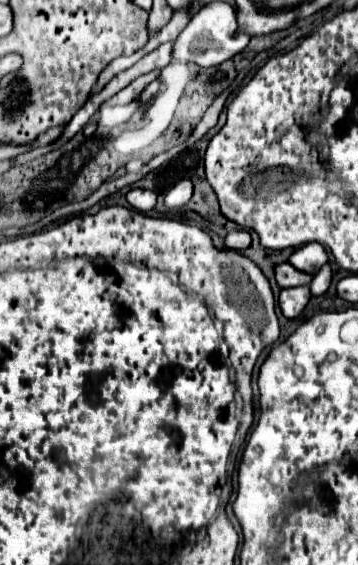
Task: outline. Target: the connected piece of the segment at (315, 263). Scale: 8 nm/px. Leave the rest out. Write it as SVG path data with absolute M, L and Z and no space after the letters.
M306 244L302 248L298 248L290 260L288 260L294 268L308 272L308 274L316 274L326 262L328 262L328 254L324 250L322 244Z

